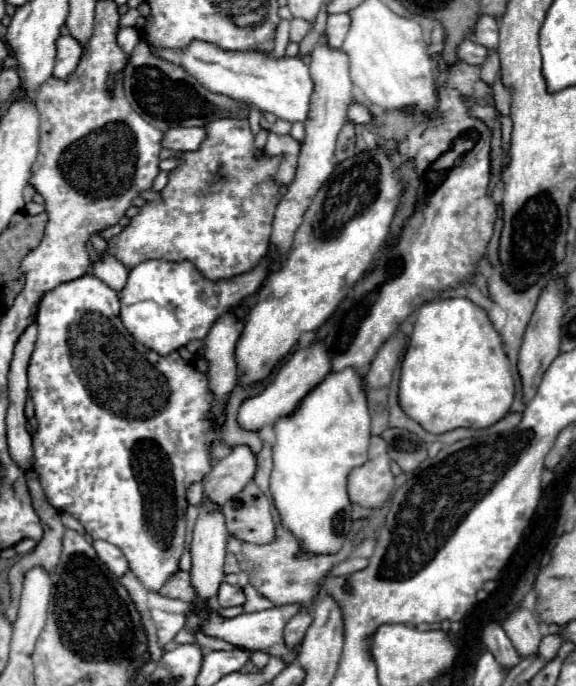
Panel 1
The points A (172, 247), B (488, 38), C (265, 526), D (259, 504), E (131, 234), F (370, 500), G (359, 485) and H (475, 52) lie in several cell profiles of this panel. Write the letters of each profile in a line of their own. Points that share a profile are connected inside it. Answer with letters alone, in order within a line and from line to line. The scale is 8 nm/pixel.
A E
B
C D
F G
H

